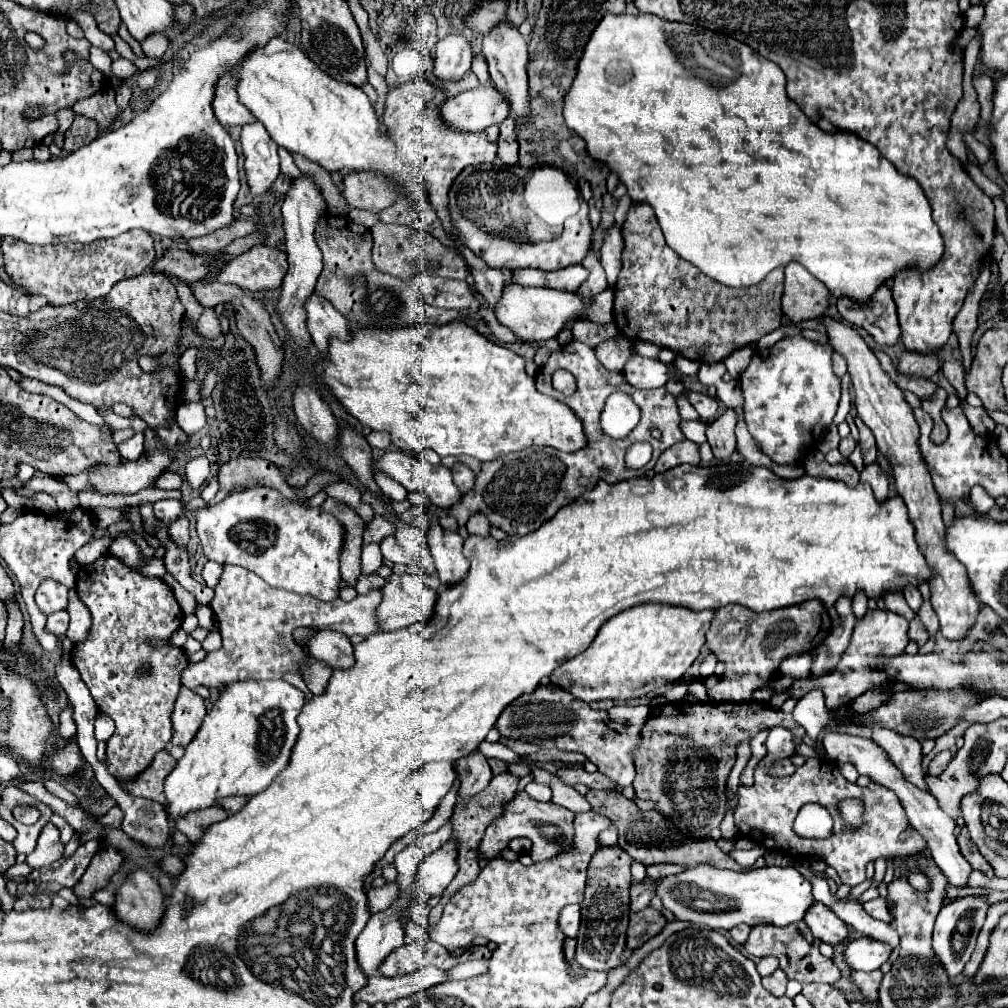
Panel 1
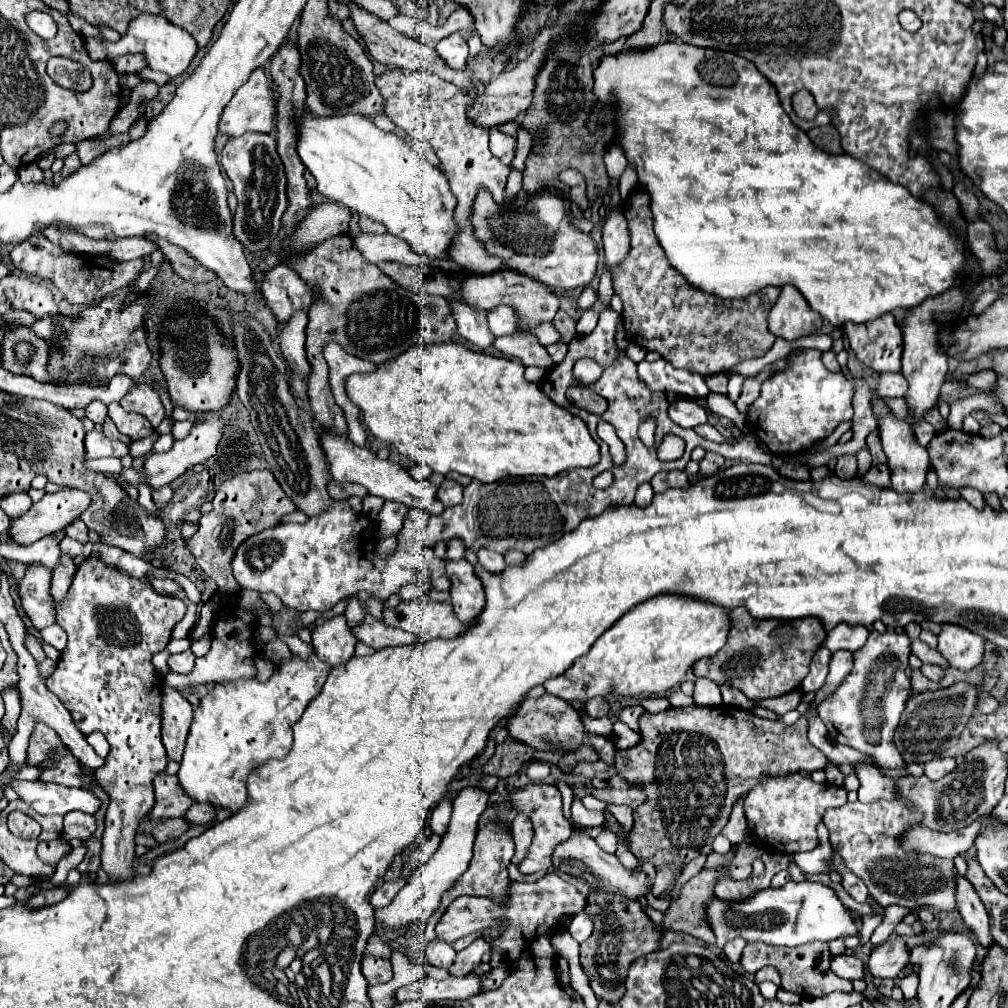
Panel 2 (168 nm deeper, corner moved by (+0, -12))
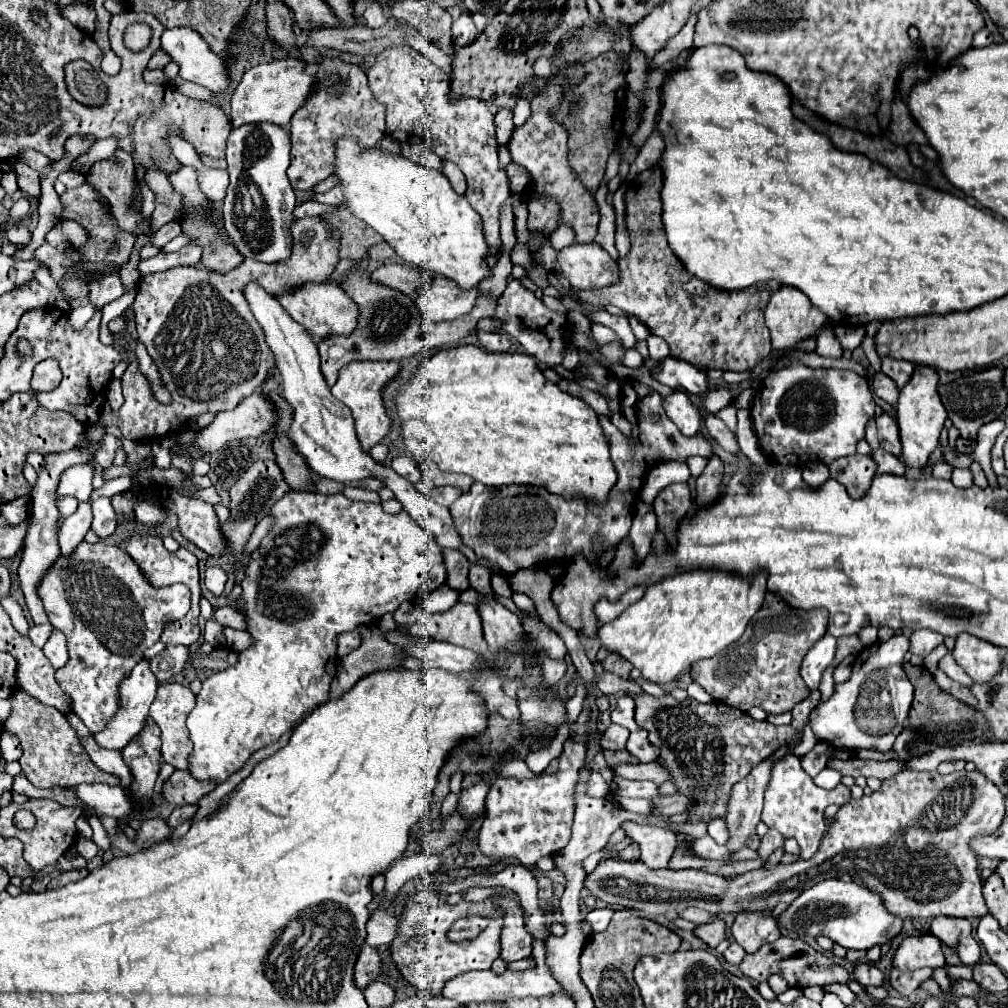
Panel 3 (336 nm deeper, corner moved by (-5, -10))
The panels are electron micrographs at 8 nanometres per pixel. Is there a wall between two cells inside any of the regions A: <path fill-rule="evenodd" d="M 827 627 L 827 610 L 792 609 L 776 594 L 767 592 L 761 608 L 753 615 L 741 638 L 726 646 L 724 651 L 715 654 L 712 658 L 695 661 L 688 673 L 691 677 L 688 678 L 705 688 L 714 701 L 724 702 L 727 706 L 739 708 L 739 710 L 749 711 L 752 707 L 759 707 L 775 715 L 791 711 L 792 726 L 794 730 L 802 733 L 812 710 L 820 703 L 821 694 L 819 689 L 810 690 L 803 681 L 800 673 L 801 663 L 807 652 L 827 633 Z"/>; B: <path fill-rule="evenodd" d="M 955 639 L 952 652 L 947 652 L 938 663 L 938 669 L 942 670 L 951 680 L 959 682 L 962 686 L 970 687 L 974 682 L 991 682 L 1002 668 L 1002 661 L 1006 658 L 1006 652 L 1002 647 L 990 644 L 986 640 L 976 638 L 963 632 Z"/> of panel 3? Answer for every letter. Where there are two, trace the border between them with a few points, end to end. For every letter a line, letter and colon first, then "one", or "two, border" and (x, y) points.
A: two, border (812, 691), (800, 701), (789, 710)
B: two, border (952, 652), (956, 663), (974, 681)

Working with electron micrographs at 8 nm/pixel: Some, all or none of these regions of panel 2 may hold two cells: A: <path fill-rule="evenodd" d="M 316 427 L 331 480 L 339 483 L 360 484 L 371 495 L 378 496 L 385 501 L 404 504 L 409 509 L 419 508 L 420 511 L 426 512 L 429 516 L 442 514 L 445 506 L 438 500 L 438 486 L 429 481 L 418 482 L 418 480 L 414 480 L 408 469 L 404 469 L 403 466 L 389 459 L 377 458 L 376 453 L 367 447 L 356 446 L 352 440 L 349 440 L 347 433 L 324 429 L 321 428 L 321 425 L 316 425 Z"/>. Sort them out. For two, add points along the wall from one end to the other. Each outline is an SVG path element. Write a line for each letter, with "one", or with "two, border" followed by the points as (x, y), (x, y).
A: one

